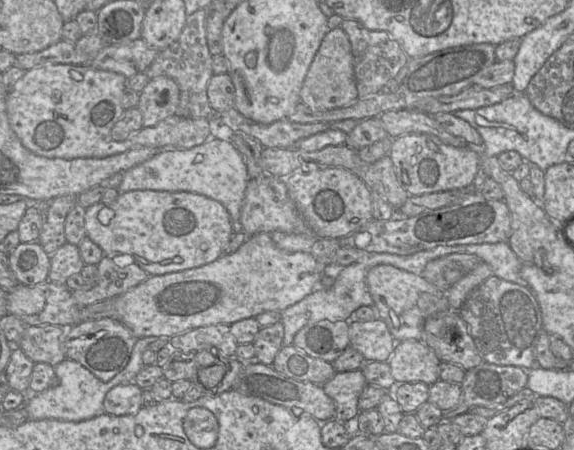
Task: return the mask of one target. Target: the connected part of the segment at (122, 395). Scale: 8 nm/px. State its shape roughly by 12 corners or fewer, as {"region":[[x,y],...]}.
{"region":[[135,382],[113,387],[105,396],[104,412],[117,416],[143,407]]}

